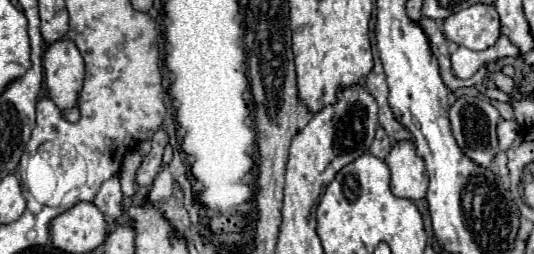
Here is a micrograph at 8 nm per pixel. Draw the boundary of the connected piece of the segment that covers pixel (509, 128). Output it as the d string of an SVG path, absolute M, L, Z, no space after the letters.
M502 120L498 124L498 140L500 140L498 148L502 152L506 152L512 146L512 142L516 140L516 136L518 136L518 124L514 120Z

